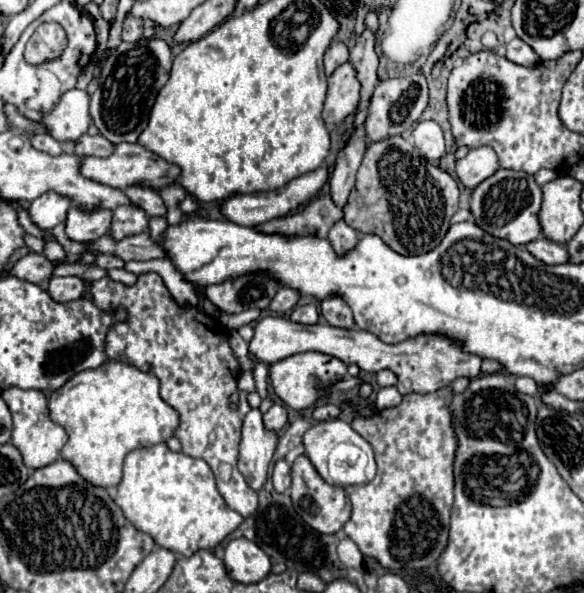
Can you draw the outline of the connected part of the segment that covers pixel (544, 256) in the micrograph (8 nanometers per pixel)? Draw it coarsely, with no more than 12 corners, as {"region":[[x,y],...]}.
{"region":[[548,238],[526,244],[526,250],[546,265],[567,263],[564,246]]}

